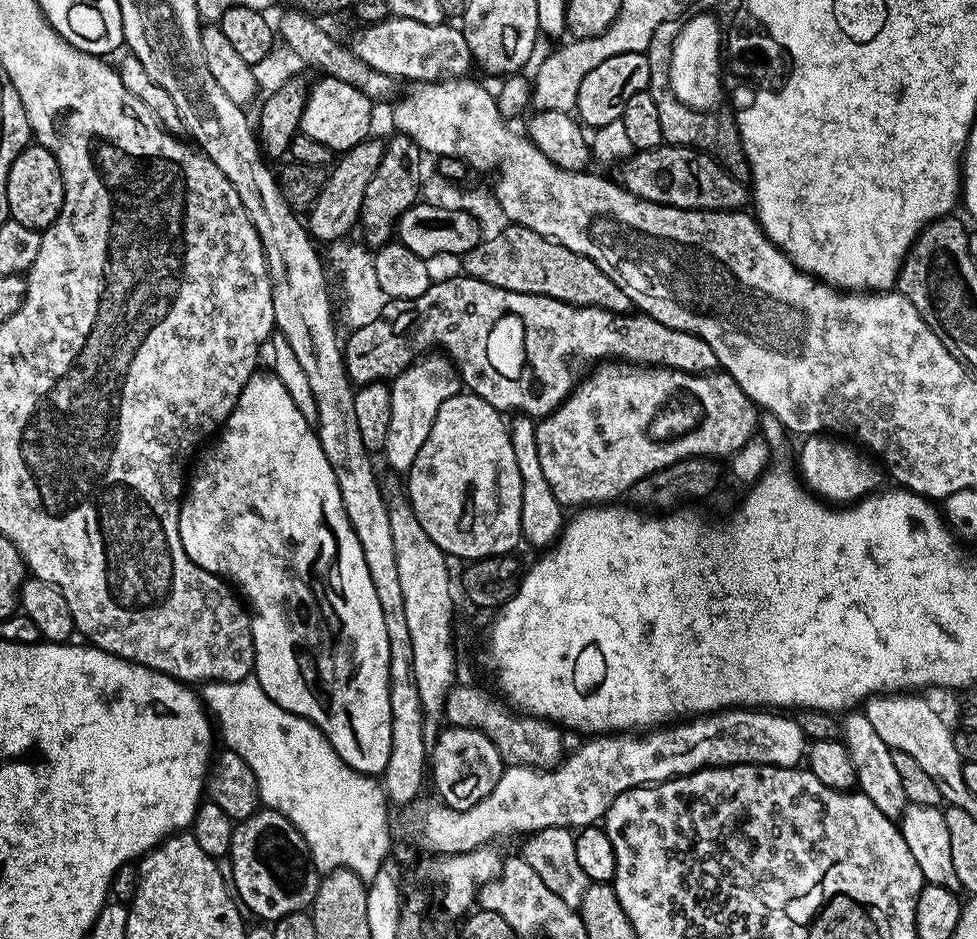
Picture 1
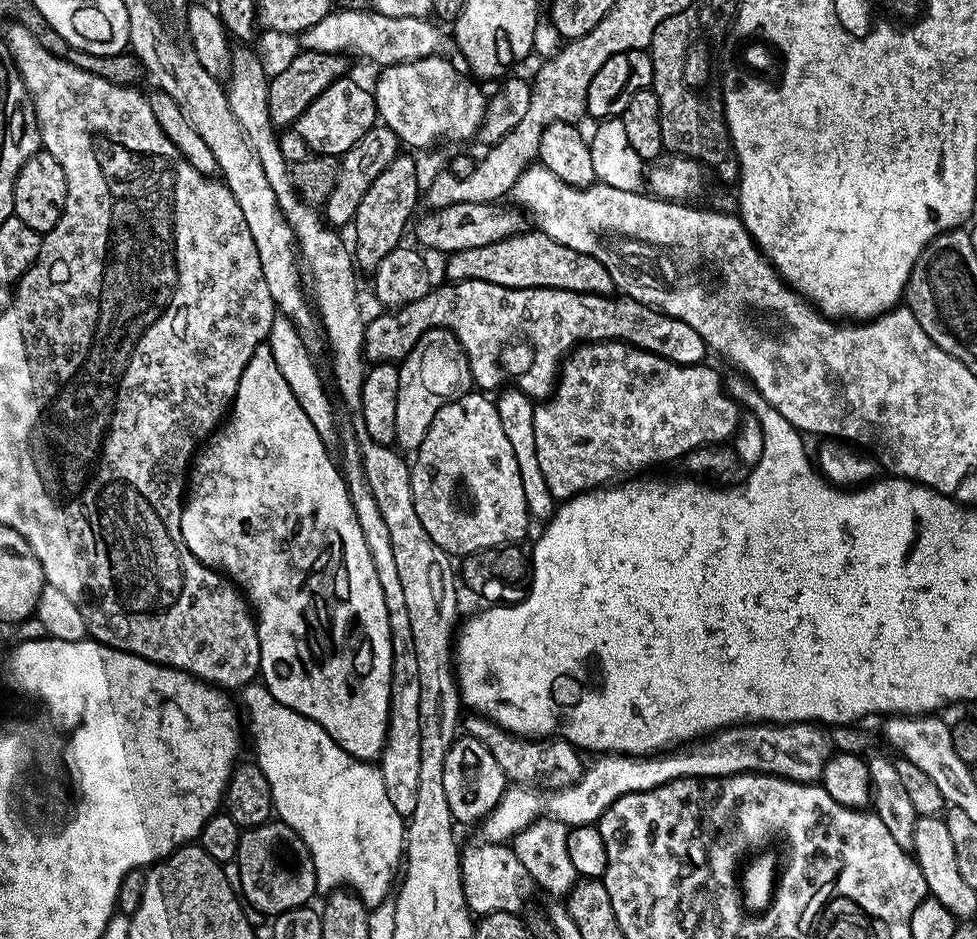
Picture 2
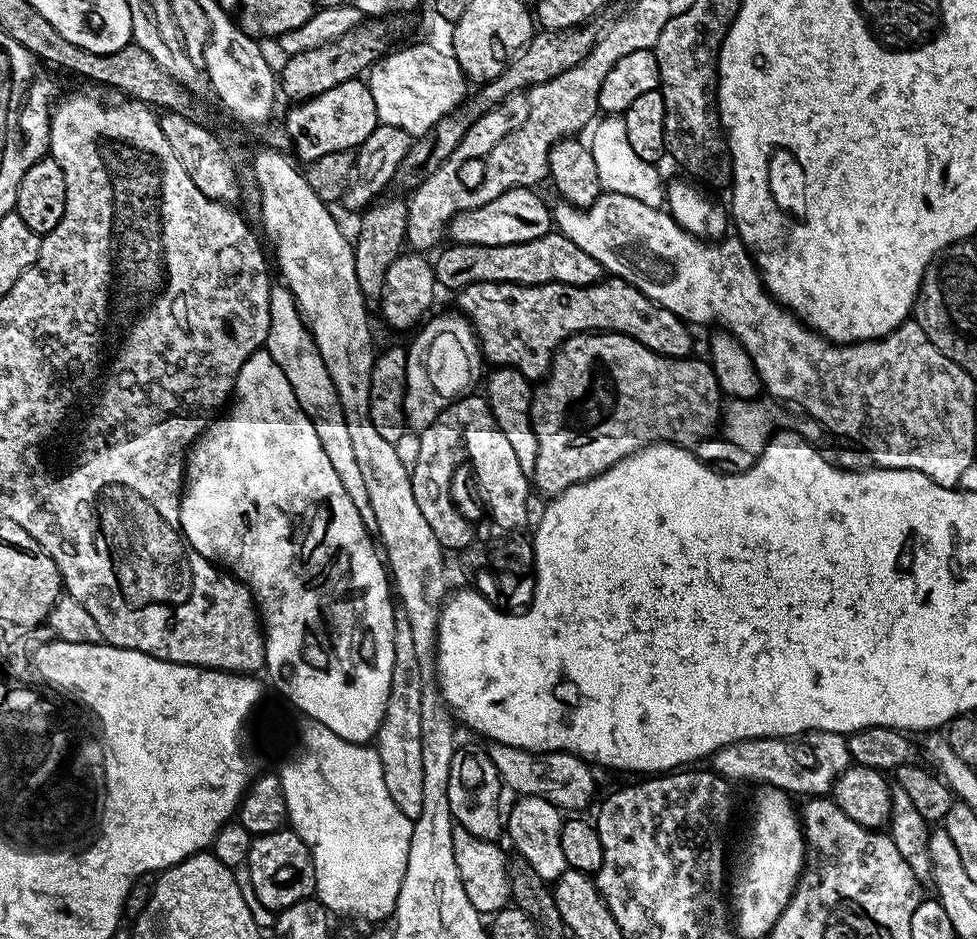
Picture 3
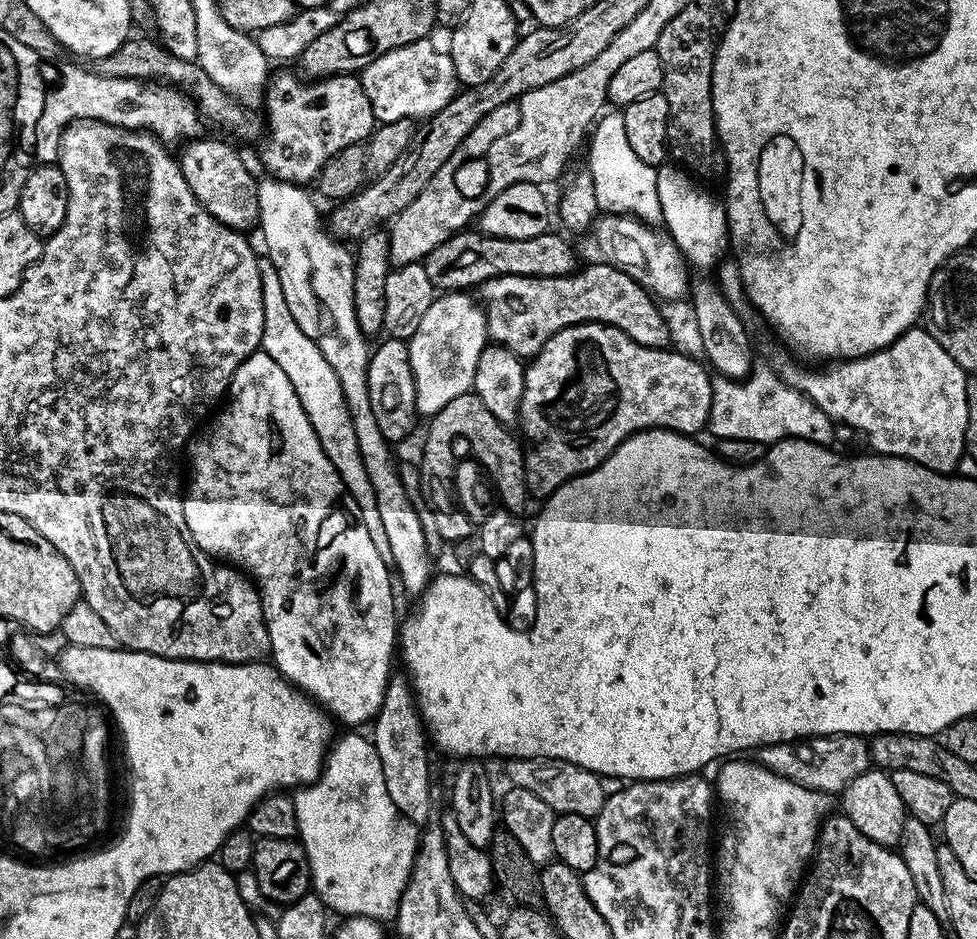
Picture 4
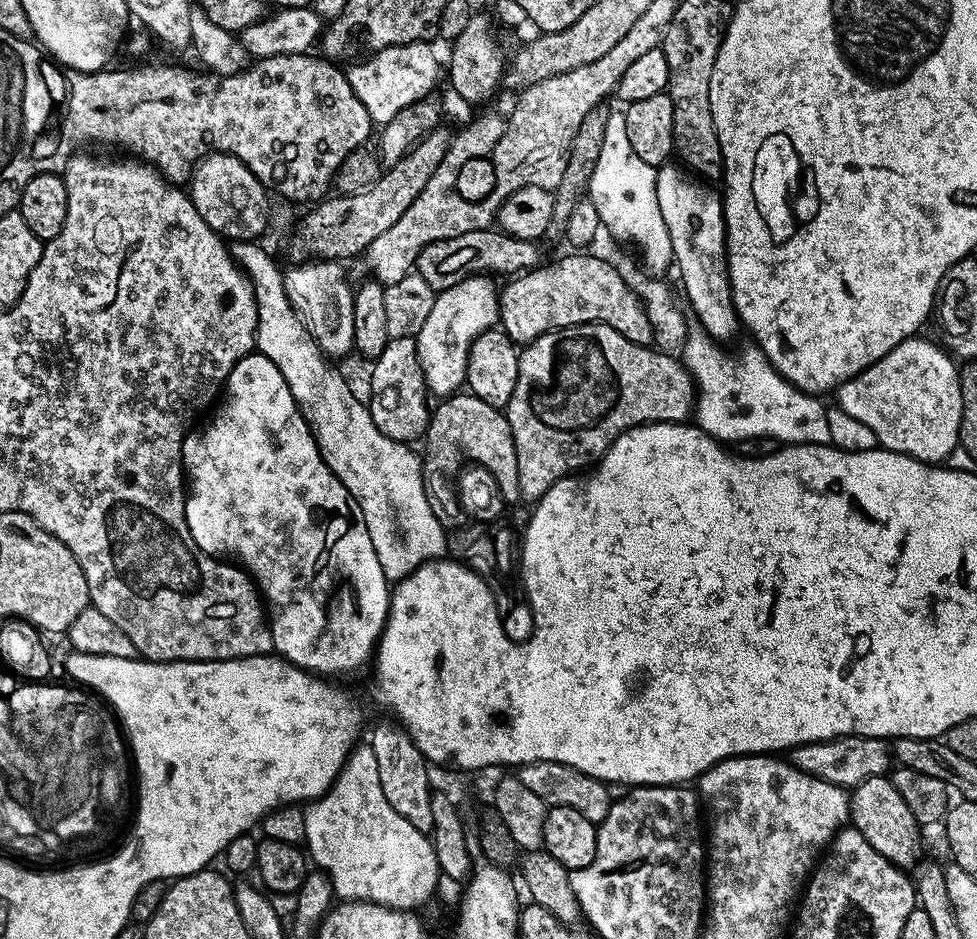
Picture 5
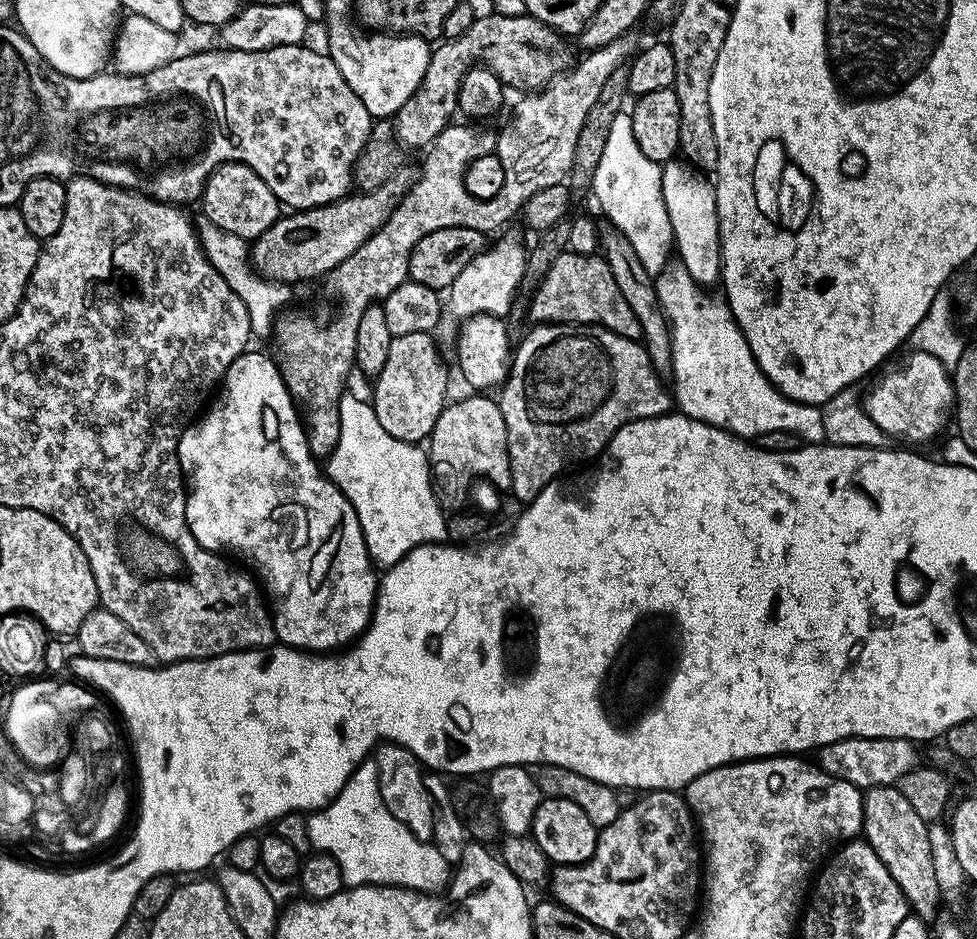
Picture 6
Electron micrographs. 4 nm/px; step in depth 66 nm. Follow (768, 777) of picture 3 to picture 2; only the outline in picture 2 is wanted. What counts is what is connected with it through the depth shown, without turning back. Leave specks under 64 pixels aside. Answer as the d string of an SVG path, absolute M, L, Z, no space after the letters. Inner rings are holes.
M812 722L734 724L730 728L721 728L711 733L699 742L692 742L663 754L600 754L593 759L596 761L589 768L587 765L581 771L580 779L575 784L549 791L547 795L538 788L506 787L500 801L479 825L479 839L485 844L511 841L512 837L535 820L539 820L545 813L569 826L596 824L603 812L618 798L626 794L654 790L672 780L691 776L737 776L743 772L757 772L767 776L781 776L803 784L815 784L824 775L829 755L829 733Z

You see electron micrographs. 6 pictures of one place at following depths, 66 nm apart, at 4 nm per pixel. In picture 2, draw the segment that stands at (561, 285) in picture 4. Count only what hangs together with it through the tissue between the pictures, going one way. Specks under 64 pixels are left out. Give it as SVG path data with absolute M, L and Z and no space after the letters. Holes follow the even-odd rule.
M458 280L444 282L441 288L433 287L418 302L381 313L364 325L364 355L372 364L399 362L414 350L426 330L449 328L464 348L477 389L492 394L512 385L536 402L552 395L558 369L568 353L582 344L620 340L675 364L701 363L710 352L694 326L686 326L686 322L623 294L599 296L574 290L507 288L485 280Z

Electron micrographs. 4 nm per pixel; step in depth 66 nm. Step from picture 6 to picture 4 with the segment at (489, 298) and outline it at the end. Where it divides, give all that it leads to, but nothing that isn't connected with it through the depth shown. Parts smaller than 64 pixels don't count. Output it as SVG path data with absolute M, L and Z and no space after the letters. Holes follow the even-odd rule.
M448 290L437 295L430 310L422 314L418 330L414 330L414 334L406 341L410 370L414 374L416 410L421 417L436 416L442 406L473 391L474 370L478 370L478 358L489 339L484 309L468 296L471 295L464 290Z

